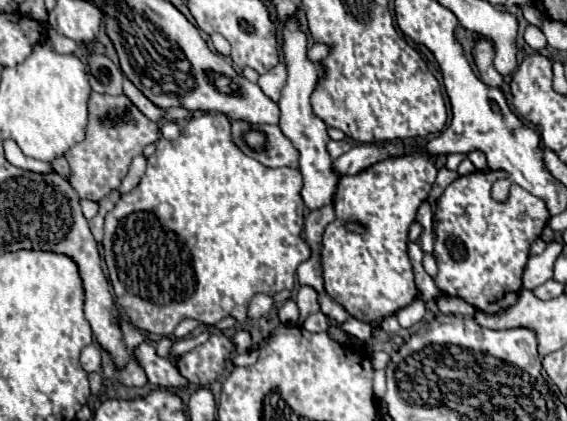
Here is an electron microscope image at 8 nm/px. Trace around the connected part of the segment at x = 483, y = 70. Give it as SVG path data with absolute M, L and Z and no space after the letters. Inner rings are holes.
M479 38L473 44L473 60L479 70L479 76L487 86L501 86L503 76L495 70L495 44L489 38Z

